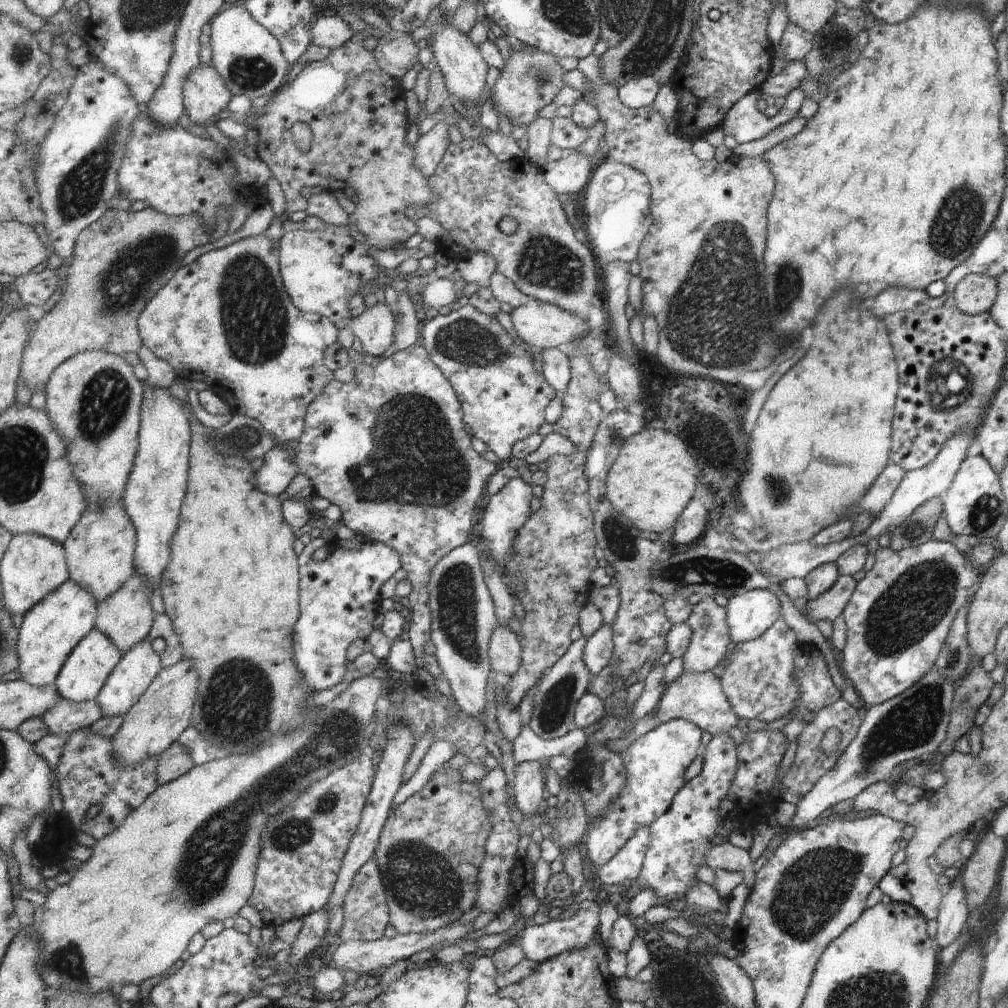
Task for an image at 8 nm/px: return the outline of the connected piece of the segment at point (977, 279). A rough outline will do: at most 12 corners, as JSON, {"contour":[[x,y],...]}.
{"contour":[[968,274],[955,285],[957,310],[988,312],[996,279]]}

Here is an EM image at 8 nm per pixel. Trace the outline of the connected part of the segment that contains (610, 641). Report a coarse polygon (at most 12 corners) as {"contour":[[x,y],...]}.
{"contour":[[613,626],[588,639],[584,661],[595,676],[611,664]]}

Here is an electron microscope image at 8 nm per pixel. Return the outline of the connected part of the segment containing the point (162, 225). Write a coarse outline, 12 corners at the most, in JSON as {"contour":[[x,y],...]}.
{"contour":[[109,209],[80,234],[19,380],[144,346],[141,314],[212,232]]}

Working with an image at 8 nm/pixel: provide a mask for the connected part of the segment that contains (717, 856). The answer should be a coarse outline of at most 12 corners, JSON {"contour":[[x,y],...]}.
{"contour":[[728,841],[713,845],[705,864],[713,870],[741,872],[753,886],[755,869],[747,850]]}

